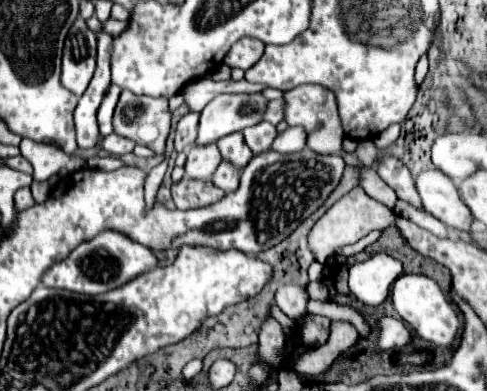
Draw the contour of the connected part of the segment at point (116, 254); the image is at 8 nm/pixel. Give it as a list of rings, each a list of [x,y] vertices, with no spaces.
[[[104,229],[94,239],[80,243],[66,259],[46,269],[42,275],[42,285],[54,287],[54,289],[68,289],[74,293],[98,295],[98,293],[112,291],[114,287],[120,287],[122,283],[128,283],[130,279],[138,277],[138,273],[154,269],[156,265],[158,265],[158,259],[152,255],[152,251],[146,251],[144,245],[126,237],[120,231]]]

